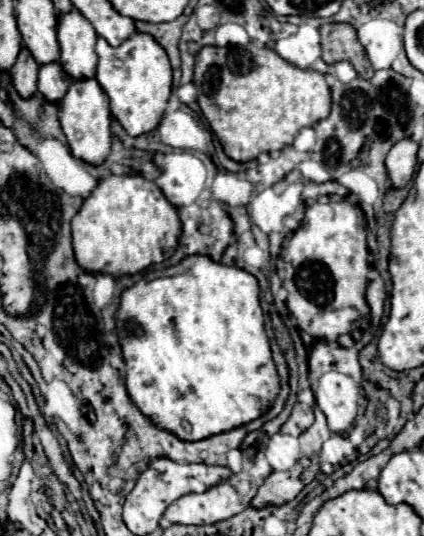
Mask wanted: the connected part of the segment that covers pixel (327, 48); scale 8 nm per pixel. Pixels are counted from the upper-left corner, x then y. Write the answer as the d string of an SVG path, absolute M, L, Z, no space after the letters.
M323 24L319 32L321 32L323 60L327 64L347 60L353 64L357 74L365 80L369 80L375 74L373 66L367 60L365 48L357 40L355 28L351 24Z

